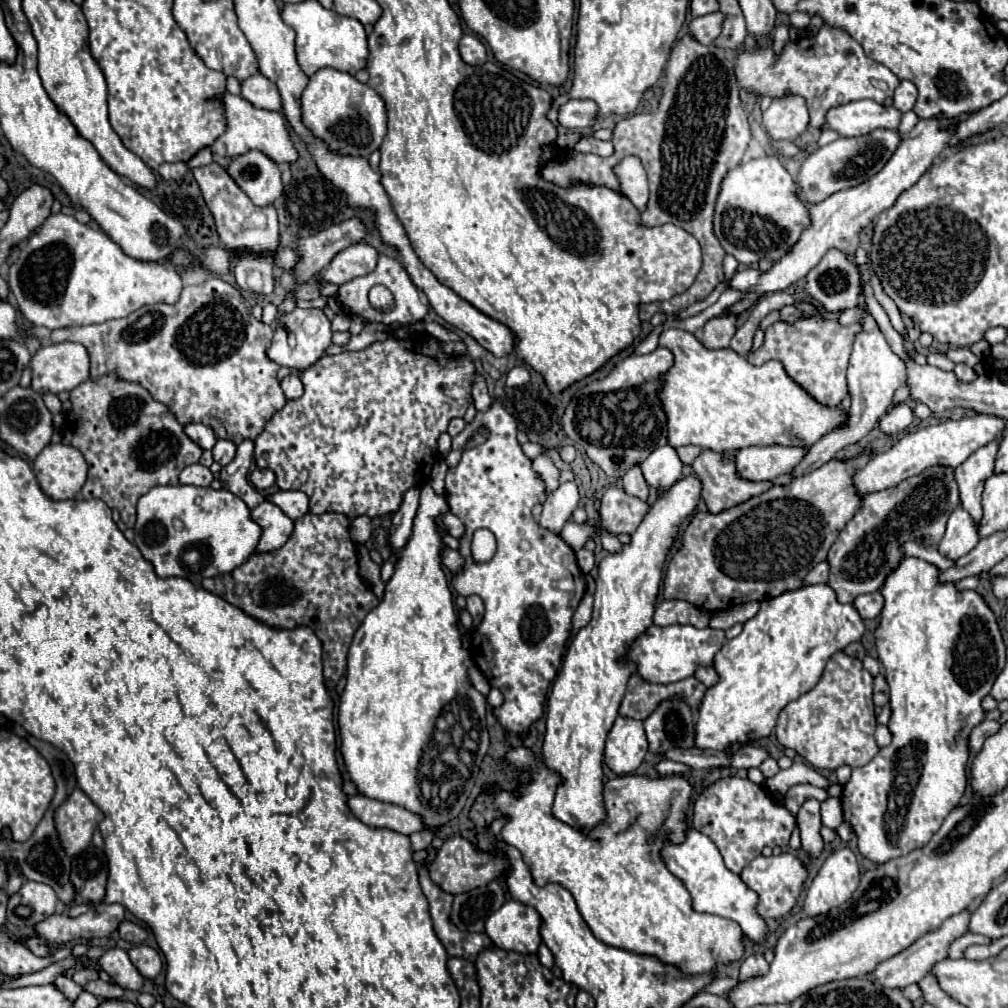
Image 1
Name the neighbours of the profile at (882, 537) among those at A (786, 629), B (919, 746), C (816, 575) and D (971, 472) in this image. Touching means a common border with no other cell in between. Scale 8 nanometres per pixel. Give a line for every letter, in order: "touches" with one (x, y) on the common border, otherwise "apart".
A: touches (836, 597)
B: touches (891, 572)
C: touches (828, 570)
D: touches (957, 486)

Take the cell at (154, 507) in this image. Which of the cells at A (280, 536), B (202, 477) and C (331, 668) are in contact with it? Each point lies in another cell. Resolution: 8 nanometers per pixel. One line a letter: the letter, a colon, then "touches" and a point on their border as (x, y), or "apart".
A: touches (259, 527)
B: touches (194, 485)
C: touches (215, 575)

